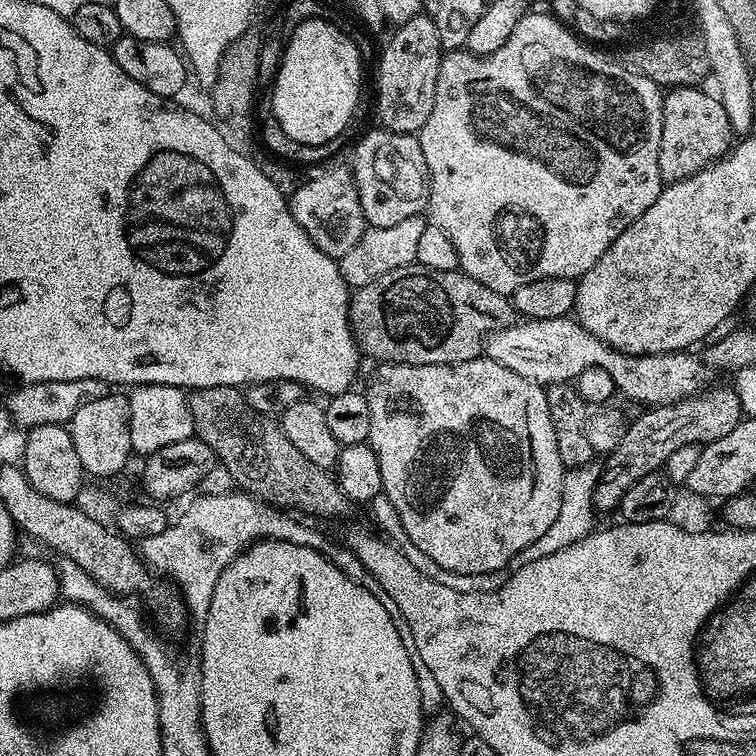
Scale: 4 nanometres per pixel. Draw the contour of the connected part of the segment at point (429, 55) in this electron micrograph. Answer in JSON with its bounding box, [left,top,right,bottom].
[376,14,442,133]

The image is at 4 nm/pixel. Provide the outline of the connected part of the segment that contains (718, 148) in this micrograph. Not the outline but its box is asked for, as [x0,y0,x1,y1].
[658,87,734,182]

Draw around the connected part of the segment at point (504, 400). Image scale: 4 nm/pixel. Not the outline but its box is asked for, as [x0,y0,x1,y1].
[366,354,566,574]

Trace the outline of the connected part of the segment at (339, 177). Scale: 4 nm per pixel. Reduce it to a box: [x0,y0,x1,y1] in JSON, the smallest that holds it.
[290,167,366,258]

